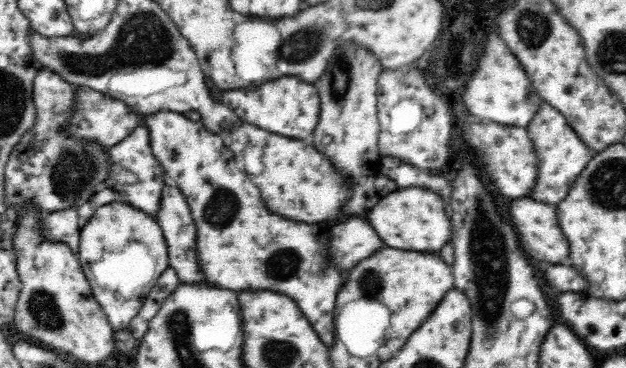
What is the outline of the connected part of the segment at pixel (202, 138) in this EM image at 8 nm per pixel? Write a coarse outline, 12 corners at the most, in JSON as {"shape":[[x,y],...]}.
{"shape":[[142,122],[198,229],[207,280],[297,301],[336,342],[347,272],[307,274],[327,222],[267,208],[218,135]]}

